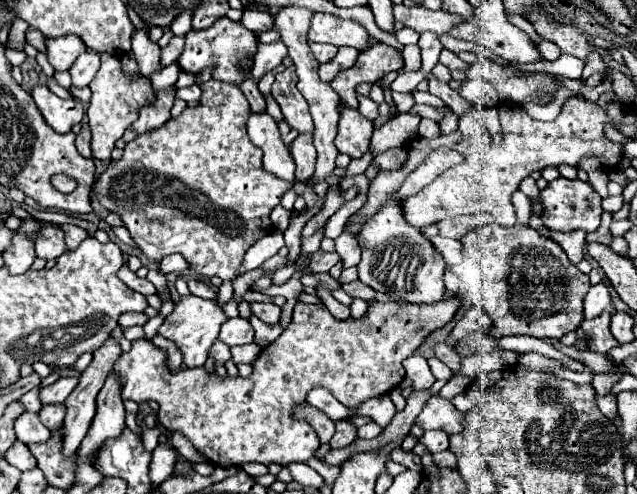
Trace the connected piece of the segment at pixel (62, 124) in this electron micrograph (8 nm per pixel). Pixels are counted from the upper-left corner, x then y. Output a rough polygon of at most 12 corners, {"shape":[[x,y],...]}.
{"shape":[[41,83],[31,97],[57,133],[81,123],[81,101],[61,99]]}

